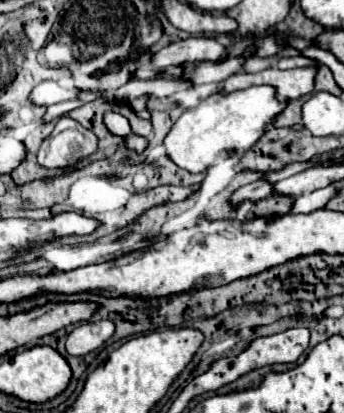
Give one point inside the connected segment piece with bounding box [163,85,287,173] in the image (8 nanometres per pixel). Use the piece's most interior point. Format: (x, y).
(223, 122)

